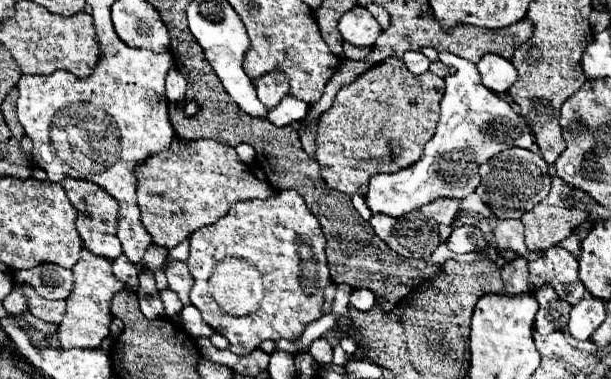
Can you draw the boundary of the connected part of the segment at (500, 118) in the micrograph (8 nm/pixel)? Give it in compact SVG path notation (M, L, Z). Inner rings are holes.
M439 53L439 61L449 67L449 75L445 77L447 87L441 99L437 131L429 139L421 161L397 173L377 173L377 177L371 177L365 201L373 213L403 215L441 197L463 199L475 193L481 181L477 173L481 163L505 149L531 149L533 145L533 135L525 119L517 115L497 93L483 87L475 63L451 53Z

